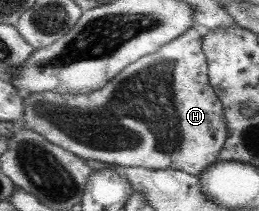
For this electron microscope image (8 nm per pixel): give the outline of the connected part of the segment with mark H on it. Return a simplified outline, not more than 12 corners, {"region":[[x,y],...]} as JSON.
{"region":[[201,28],[98,92],[24,94],[82,158],[198,175],[225,105]]}

